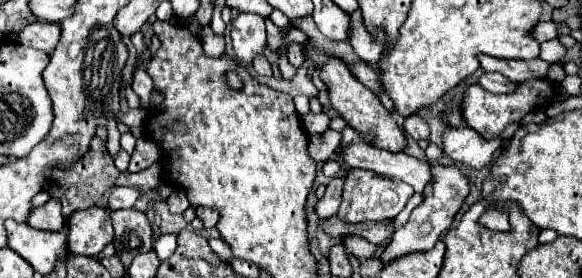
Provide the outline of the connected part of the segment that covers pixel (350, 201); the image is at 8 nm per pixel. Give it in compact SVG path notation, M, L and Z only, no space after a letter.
M349 169L345 177L343 187L343 201L339 207L339 217L345 223L361 223L361 221L383 221L383 219L395 219L409 197L413 195L413 189L397 179L389 179L383 175L377 175L373 171L361 171L361 169Z

